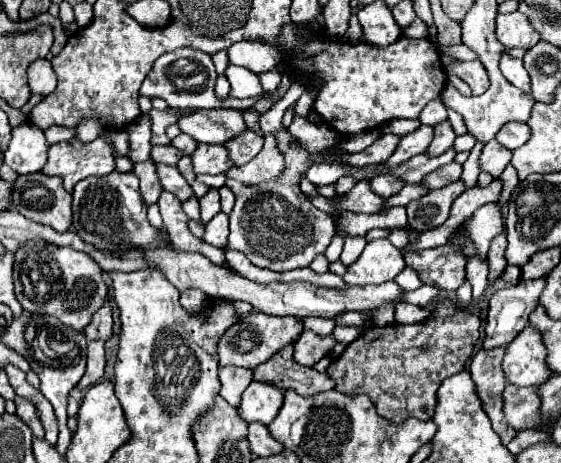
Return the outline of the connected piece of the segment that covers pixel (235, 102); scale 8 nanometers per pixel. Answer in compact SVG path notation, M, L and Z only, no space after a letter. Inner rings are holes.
M178 48L178 50L174 50L174 52L168 52L168 54L164 54L164 56L160 56L160 58L154 62L154 68L150 70L150 74L146 76L146 80L142 82L142 88L140 88L139 94L150 96L150 98L162 98L162 100L166 100L172 108L232 108L236 110L246 110L261 99L261 97L257 99L229 98L228 100L220 101L214 96L214 84L216 84L216 70L214 70L212 58L210 58L208 54L198 52L198 50L192 50L192 48Z

